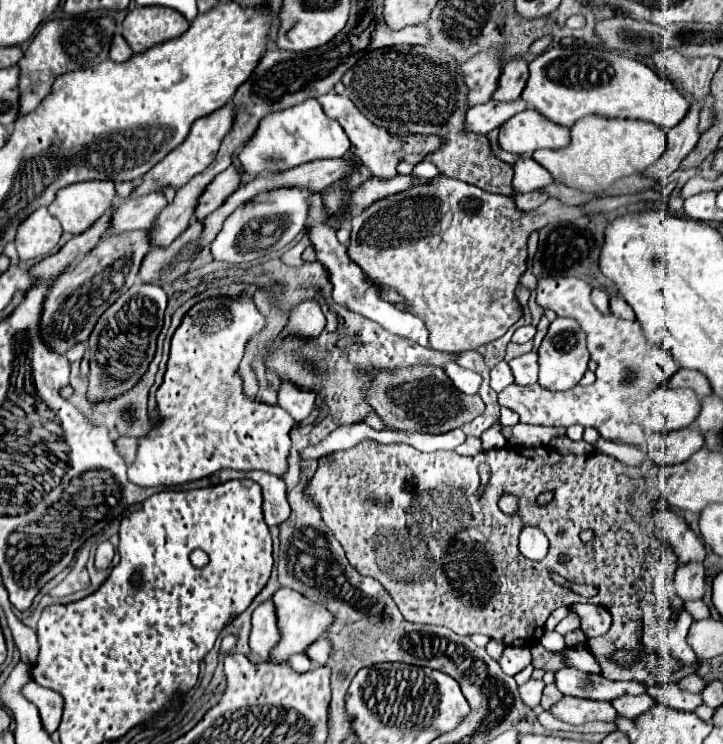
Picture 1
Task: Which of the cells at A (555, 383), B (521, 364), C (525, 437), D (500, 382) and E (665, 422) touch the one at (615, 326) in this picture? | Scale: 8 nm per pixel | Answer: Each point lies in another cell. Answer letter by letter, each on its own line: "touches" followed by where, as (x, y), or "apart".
A: touches (582, 330)
B: touches (525, 385)
C: touches (542, 425)
D: touches (505, 387)
E: touches (649, 394)

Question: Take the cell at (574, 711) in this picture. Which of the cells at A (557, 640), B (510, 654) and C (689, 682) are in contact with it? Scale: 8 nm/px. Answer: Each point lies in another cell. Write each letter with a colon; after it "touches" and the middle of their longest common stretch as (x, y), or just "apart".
A: apart
B: apart
C: apart

